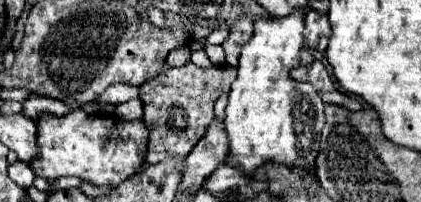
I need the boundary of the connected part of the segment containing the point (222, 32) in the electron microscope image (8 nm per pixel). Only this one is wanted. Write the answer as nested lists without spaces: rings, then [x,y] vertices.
[[[222,24],[222,26],[218,26],[204,42],[206,42],[206,44],[222,44],[226,38],[228,38],[228,24]]]

